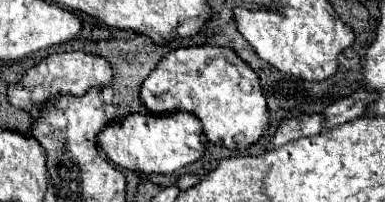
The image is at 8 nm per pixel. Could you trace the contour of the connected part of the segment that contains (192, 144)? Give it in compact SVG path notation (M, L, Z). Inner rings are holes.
M131 113L121 121L105 125L97 133L97 145L119 167L143 173L175 173L181 167L197 161L205 151L205 137L201 135L201 123L193 113Z

